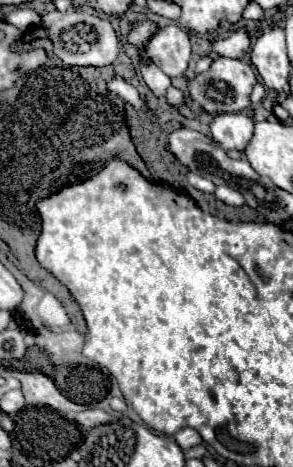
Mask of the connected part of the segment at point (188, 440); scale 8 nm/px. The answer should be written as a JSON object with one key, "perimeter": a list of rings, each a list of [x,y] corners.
{"perimeter":[[[185,427],[185,429],[179,429],[175,433],[175,441],[181,445],[182,449],[187,450],[195,445],[199,445],[201,443],[201,437],[199,437],[199,433],[195,429]]]}

